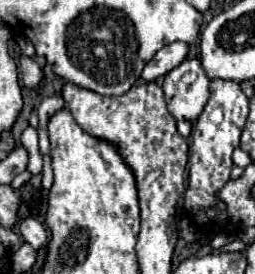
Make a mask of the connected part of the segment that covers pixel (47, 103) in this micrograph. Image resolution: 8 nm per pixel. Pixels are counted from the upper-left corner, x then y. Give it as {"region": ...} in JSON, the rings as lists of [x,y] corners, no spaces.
{"region":[[[53,94],[53,96],[45,96],[39,104],[39,150],[41,154],[49,154],[49,140],[47,140],[47,124],[51,120],[51,116],[61,110],[65,106],[63,98],[59,94]]]}

